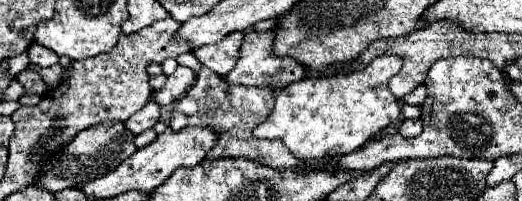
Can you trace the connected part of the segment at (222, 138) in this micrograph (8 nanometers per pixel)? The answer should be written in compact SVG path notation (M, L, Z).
M201 67L197 73L197 79L193 87L185 93L185 97L177 103L173 109L173 117L169 127L173 131L181 131L185 127L207 127L215 131L215 145L207 153L207 161L217 161L217 159L227 159L227 157L243 157L249 161L257 161L265 167L271 169L291 169L297 173L307 173L305 161L289 155L285 149L265 149L267 141L253 139L253 129L267 119L275 103L273 91L261 91L257 87L241 87L241 85L231 85L225 83L223 77L219 77L215 71L209 71L207 67Z

